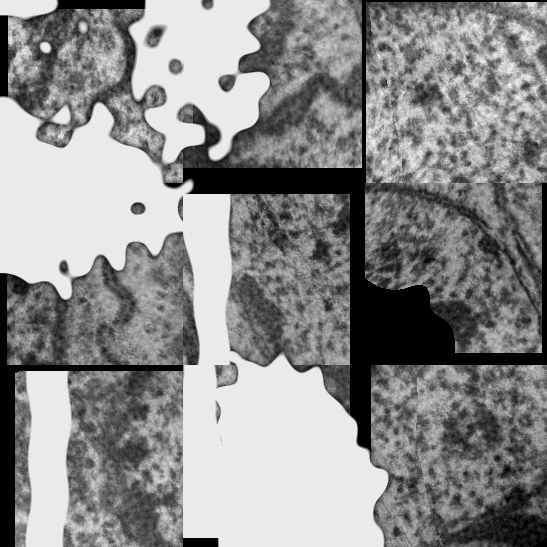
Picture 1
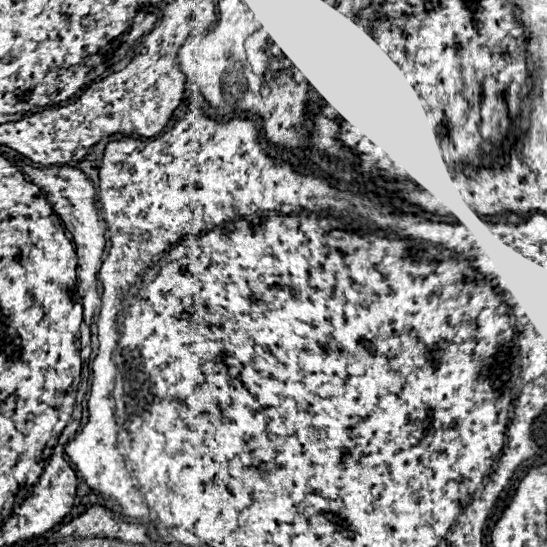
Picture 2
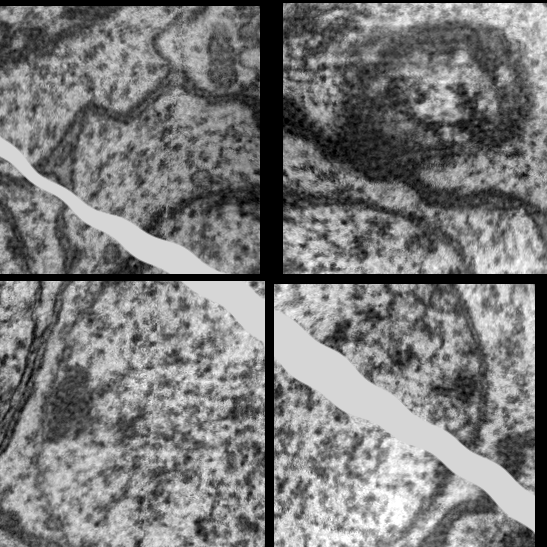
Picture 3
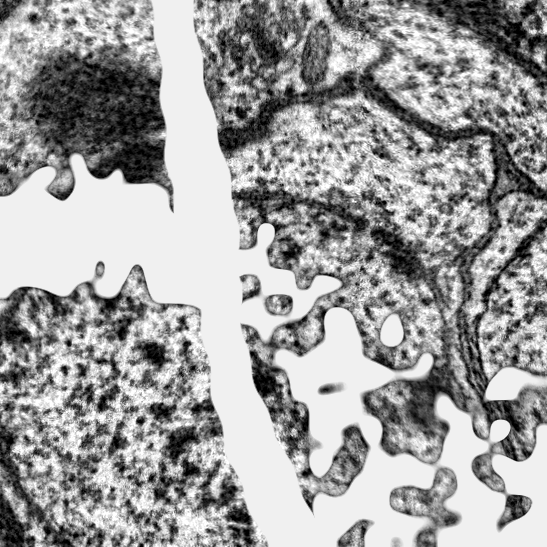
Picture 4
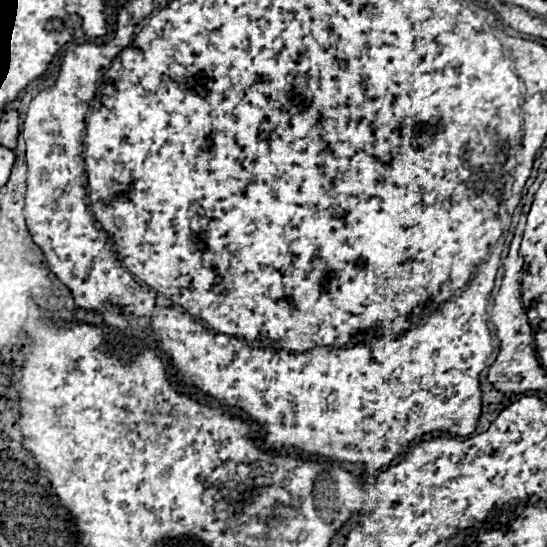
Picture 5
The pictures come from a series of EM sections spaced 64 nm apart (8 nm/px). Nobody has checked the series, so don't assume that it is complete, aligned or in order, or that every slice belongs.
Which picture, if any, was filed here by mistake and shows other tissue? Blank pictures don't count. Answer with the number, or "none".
none

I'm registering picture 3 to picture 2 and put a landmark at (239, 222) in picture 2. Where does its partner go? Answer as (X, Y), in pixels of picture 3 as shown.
(225, 198)

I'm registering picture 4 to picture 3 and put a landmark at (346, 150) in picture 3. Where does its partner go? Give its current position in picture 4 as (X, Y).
(237, 152)

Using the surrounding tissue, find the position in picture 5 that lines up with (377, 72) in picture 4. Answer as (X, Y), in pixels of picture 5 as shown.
(386, 480)

